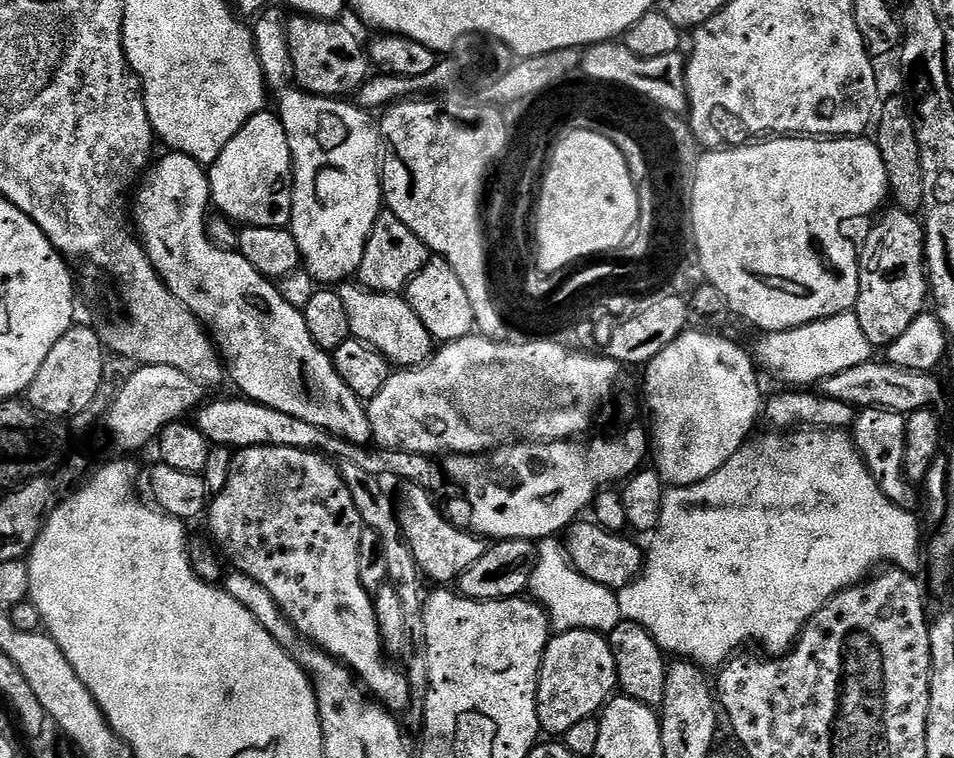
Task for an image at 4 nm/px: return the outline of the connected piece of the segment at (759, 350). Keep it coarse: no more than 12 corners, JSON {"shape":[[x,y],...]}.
{"shape":[[855,311],[785,332],[754,351],[788,386],[869,363]]}

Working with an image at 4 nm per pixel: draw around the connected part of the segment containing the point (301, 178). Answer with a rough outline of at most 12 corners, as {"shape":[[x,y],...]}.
{"shape":[[284,88],[292,223],[317,285],[360,271],[382,211],[380,129]]}

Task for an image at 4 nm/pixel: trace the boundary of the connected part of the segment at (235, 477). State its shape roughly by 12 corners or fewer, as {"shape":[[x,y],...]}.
{"shape":[[319,452],[233,455],[215,547],[389,712],[414,693]]}

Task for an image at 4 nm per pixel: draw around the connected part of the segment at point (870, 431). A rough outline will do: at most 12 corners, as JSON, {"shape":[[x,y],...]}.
{"shape":[[866,408],[850,435],[878,490],[905,510],[903,412]]}

